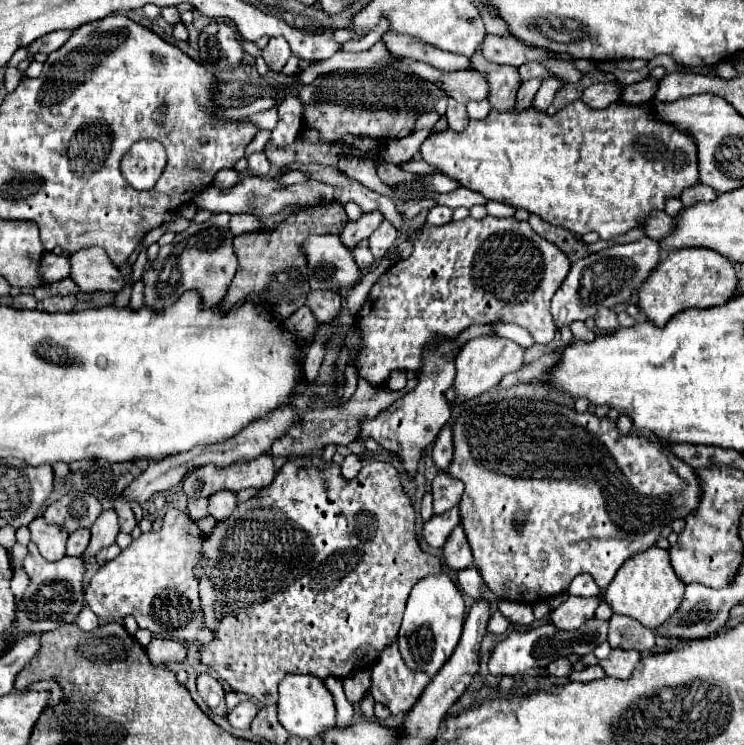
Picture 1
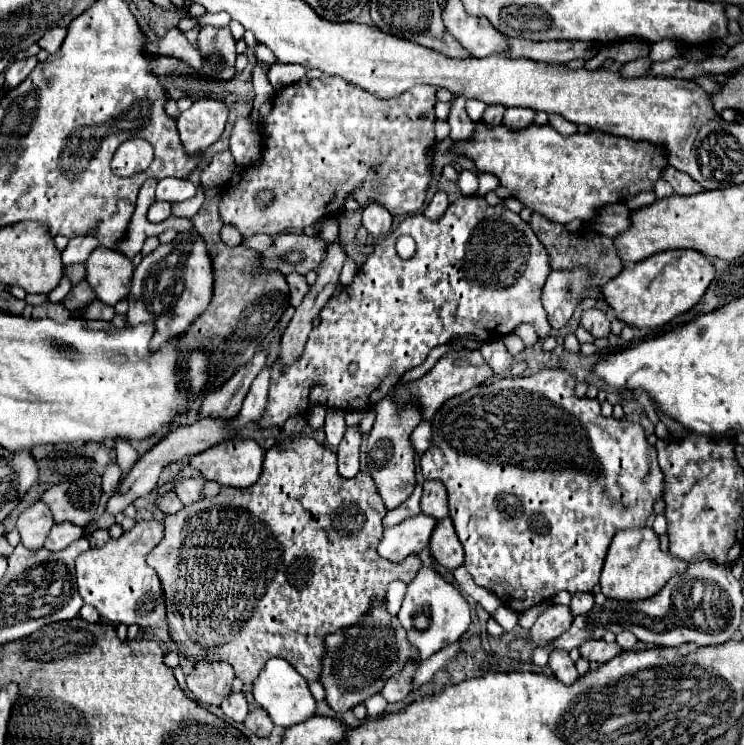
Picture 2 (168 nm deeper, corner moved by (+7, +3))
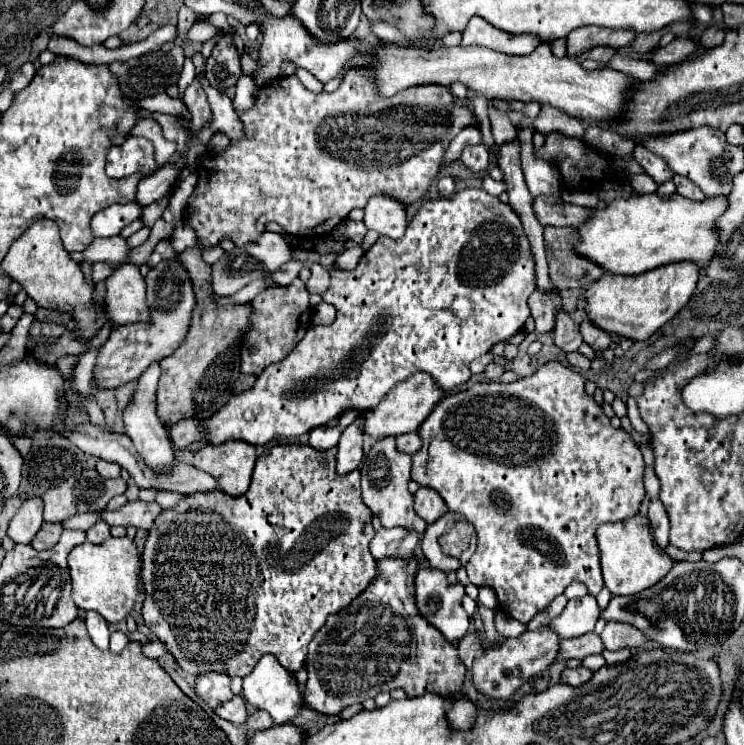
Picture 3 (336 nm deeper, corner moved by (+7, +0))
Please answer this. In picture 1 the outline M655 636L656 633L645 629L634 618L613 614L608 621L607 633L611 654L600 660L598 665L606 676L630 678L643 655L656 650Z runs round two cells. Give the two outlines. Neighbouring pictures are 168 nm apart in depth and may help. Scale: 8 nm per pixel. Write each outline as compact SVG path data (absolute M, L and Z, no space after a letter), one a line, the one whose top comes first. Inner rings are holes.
M613 614L608 621L607 640L612 649L636 650L643 655L656 650L656 633L645 629L639 621Z
M612 649L609 657L600 660L598 664L606 676L628 679L634 674L635 668L641 662L643 654L636 650Z

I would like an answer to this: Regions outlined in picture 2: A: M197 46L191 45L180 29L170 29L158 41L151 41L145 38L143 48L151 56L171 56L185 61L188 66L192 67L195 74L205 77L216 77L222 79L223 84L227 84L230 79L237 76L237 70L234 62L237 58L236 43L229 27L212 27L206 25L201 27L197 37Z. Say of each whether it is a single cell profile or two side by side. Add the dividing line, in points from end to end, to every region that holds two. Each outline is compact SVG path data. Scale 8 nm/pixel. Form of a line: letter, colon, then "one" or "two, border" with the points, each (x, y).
A: two, border (197, 46), (202, 59), (201, 74)

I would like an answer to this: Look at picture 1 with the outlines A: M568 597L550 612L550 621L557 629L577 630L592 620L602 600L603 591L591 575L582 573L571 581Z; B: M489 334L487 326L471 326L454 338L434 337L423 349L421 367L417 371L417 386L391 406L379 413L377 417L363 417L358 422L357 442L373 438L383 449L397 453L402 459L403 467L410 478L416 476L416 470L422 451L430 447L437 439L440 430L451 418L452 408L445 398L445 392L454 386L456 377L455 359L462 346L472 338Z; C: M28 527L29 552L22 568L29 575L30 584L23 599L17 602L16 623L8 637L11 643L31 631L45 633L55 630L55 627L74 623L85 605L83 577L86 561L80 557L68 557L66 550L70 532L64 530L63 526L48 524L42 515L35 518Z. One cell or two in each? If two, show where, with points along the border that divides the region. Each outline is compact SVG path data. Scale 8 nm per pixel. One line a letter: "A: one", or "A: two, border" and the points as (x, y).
A: two, border (568, 595), (585, 596), (601, 595)
B: one
C: two, border (30, 541), (36, 545), (38, 551), (49, 561), (57, 561), (62, 557), (67, 557)

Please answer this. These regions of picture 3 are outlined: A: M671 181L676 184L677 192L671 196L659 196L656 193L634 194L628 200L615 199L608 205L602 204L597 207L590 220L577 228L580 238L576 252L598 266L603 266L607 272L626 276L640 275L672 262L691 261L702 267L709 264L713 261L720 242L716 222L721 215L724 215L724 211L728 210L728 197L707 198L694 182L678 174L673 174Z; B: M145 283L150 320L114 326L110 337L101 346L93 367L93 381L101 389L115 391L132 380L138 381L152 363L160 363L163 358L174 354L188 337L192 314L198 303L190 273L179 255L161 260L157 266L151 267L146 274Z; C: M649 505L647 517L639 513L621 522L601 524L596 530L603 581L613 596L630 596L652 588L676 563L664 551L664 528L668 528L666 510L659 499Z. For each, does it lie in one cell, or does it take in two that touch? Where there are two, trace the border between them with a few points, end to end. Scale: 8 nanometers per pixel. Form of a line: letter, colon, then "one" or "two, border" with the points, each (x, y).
A: two, border (677, 193), (694, 200), (706, 198)
B: one
C: two, border (647, 517), (652, 528), (653, 537), (663, 549)

